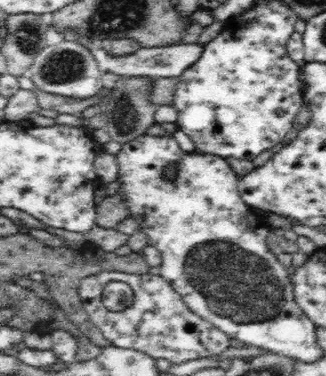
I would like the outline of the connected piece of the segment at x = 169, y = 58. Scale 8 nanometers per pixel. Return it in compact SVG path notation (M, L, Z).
M67 31L64 34L65 39L71 41L79 41L83 46L87 47L91 54L95 57L97 64L102 72L113 73L126 77L134 76L148 76L152 79L155 78L173 78L178 77L180 74L191 65L195 64L201 58L203 52L203 44L189 43L189 44L173 44L164 47L141 47L139 50L132 52L128 55L111 55L105 51L103 47L95 48L93 46L93 38L87 35L79 35L77 31Z

